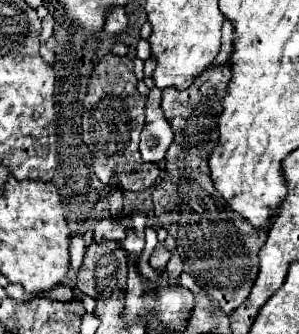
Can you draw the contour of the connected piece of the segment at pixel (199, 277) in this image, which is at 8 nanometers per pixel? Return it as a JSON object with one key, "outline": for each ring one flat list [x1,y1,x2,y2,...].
{"outline":[[226,62,224,66,208,66,202,70,184,90,162,90,162,110,174,130,174,142,164,158,166,174,152,190,154,214,166,232,174,236,176,252,182,258,184,272,188,272,226,314,230,314,248,298,258,276,258,252,264,246,268,230,280,210,274,210,268,228,254,228,248,220,240,218,238,212,228,208,230,204,222,198,222,194,216,192,212,184,208,158,218,146,218,118,222,114,222,100,226,96,230,78,232,68]]}

